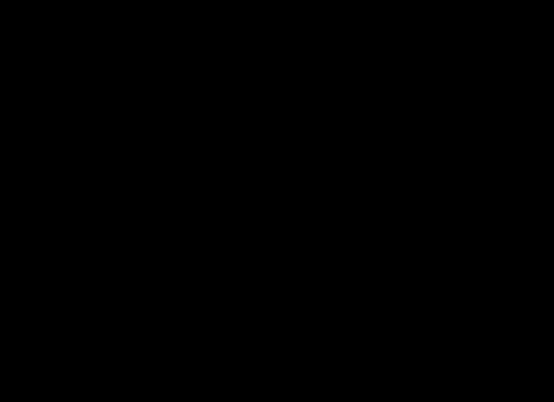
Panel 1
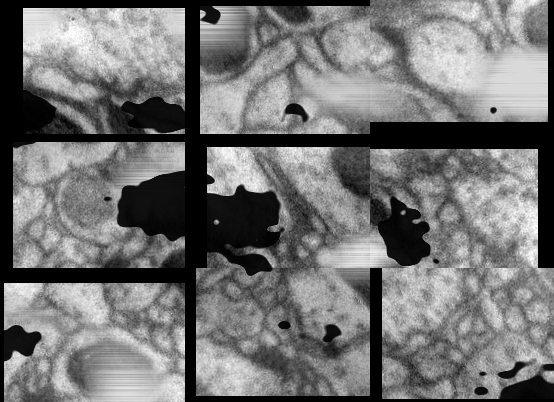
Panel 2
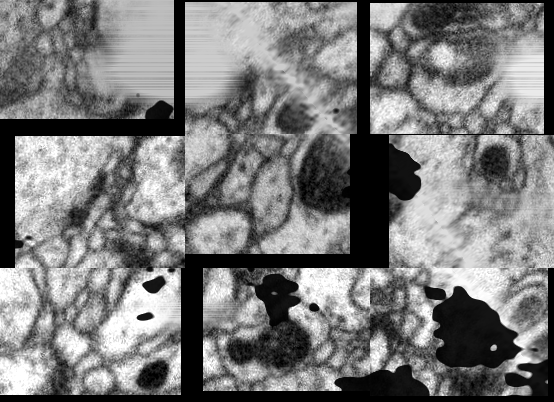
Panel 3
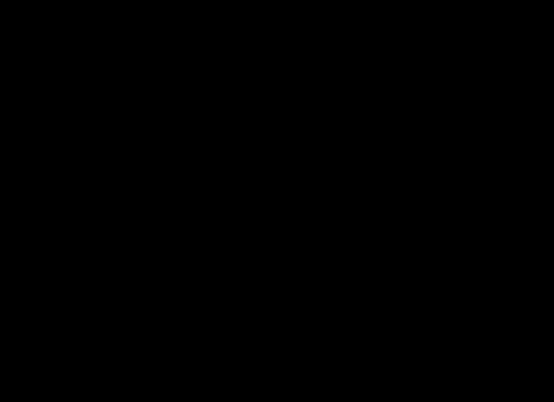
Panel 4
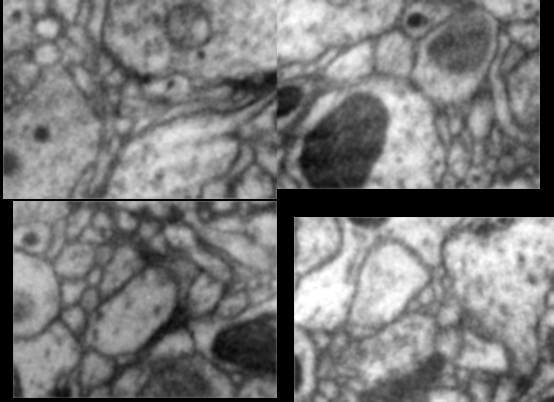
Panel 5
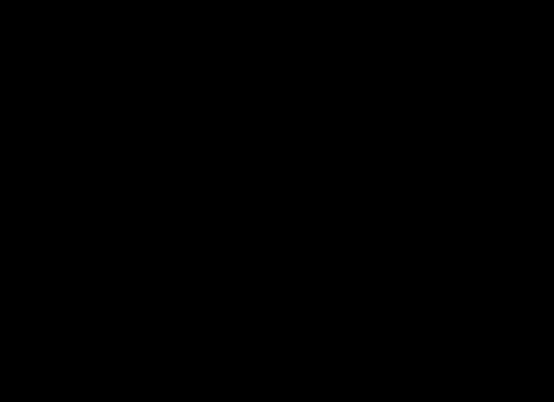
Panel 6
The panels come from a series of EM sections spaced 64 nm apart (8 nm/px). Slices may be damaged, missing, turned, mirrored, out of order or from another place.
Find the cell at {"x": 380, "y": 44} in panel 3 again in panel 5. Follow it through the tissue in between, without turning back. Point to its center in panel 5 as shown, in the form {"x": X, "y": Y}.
{"x": 357, "y": 63}

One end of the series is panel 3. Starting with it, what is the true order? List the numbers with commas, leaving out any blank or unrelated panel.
3, 5, 2

